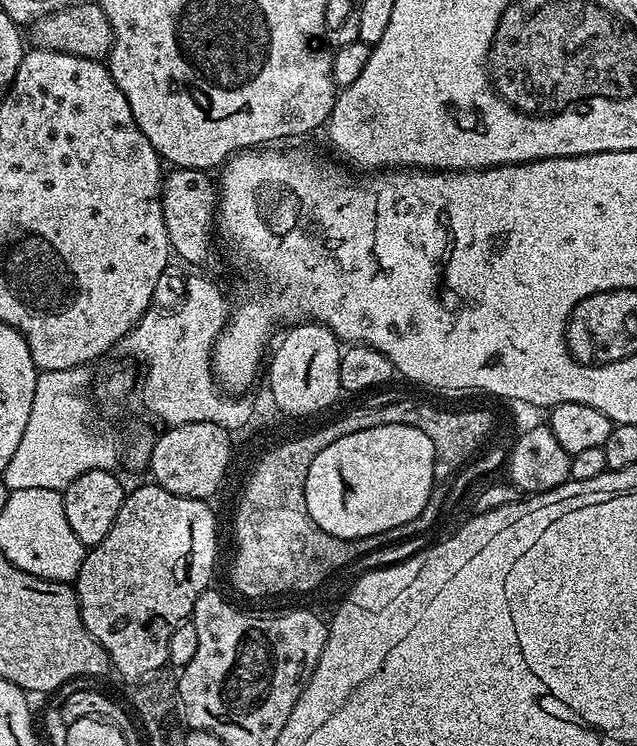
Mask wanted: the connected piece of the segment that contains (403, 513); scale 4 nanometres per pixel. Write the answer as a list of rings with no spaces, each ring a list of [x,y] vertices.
[[[384,425],[375,426],[370,430],[360,430],[358,433],[346,434],[336,442],[330,442],[326,446],[328,452],[324,451],[324,456],[316,460],[316,464],[311,464],[312,476],[308,476],[308,508],[312,508],[312,516],[328,528],[328,532],[340,532],[340,536],[364,536],[364,532],[380,532],[380,528],[392,528],[392,524],[400,524],[400,520],[419,519],[423,507],[426,506],[427,499],[434,485],[437,483],[434,478],[434,443],[430,442],[426,434],[421,430],[416,430],[414,426],[408,425]]]

